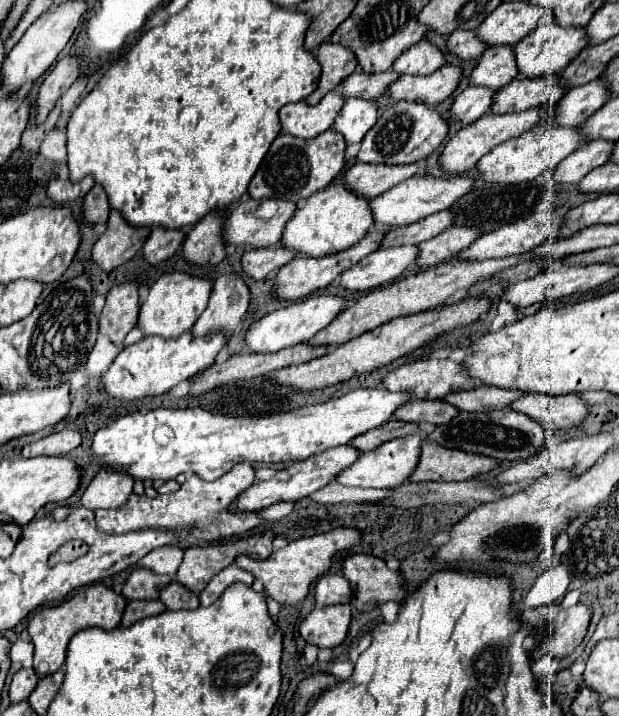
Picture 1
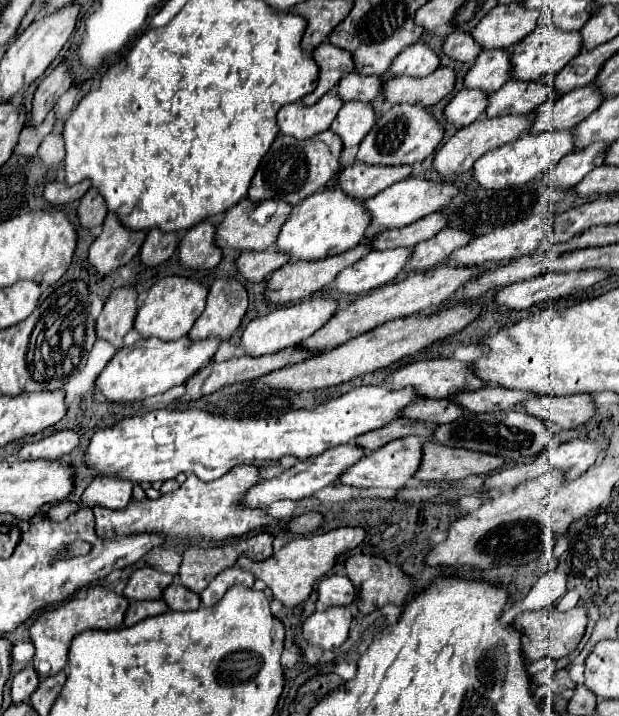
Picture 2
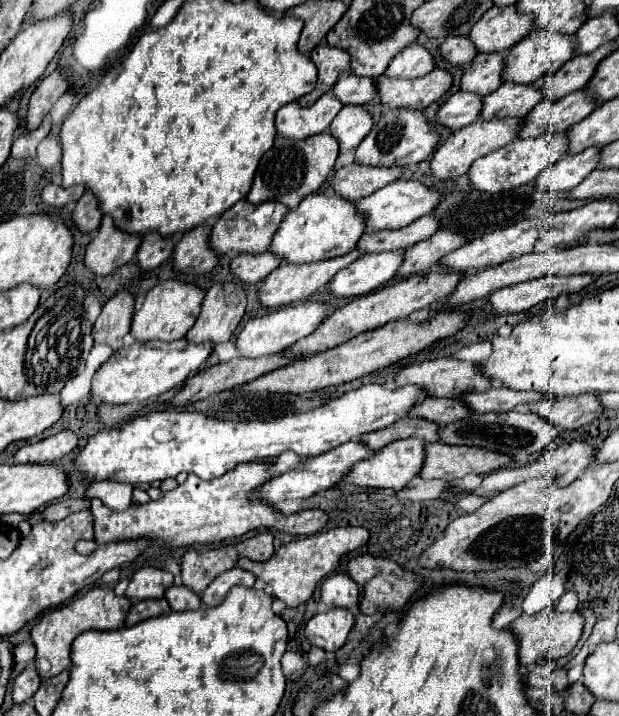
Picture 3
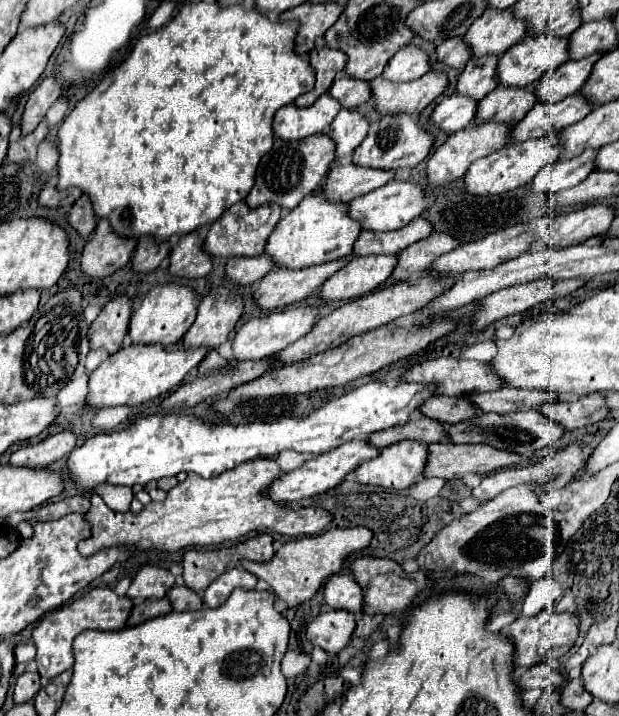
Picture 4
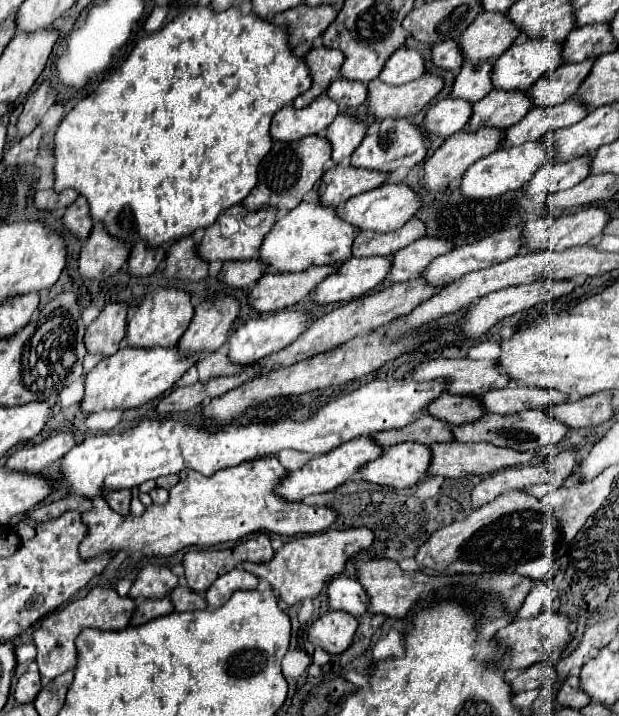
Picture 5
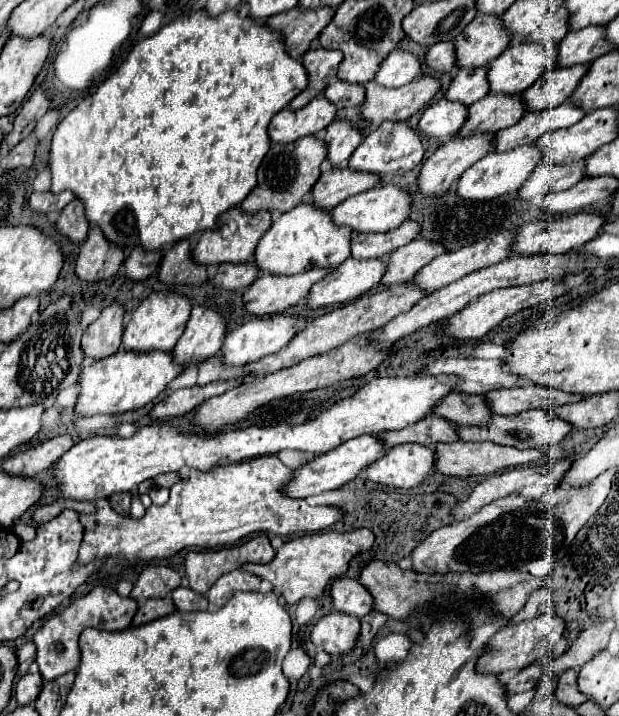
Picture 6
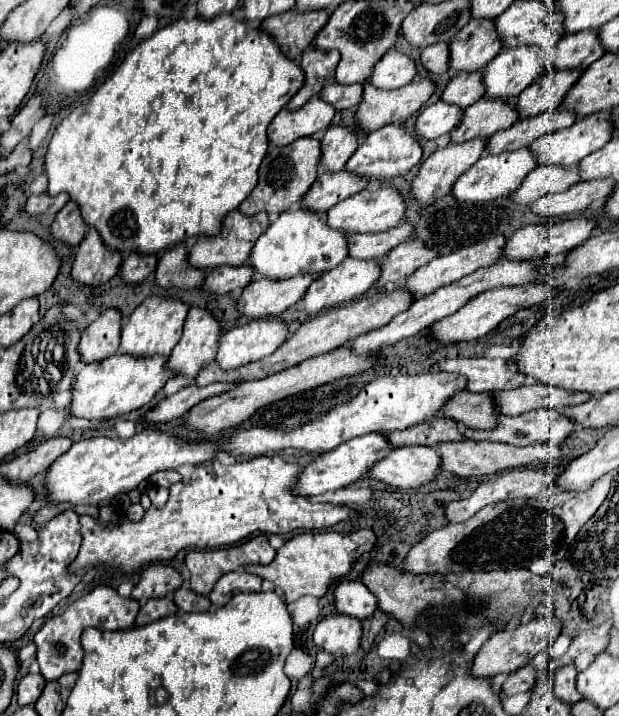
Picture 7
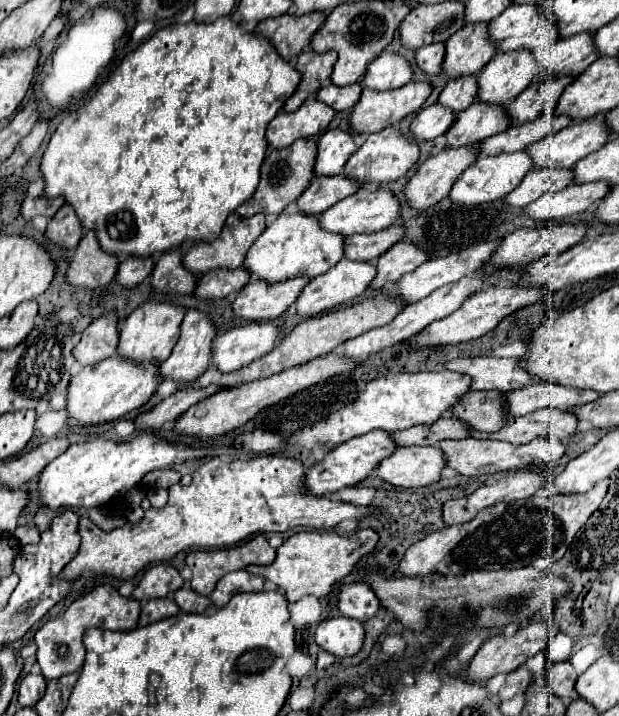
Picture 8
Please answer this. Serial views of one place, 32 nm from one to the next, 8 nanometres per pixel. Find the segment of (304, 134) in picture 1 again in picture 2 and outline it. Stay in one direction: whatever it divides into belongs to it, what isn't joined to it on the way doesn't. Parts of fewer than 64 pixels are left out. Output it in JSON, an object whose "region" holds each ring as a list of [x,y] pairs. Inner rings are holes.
{"region":[[[330,92],[324,94],[314,106],[304,106],[300,102],[286,104],[278,112],[280,134],[300,140],[312,138],[330,128],[340,108],[342,108],[342,100]]]}

